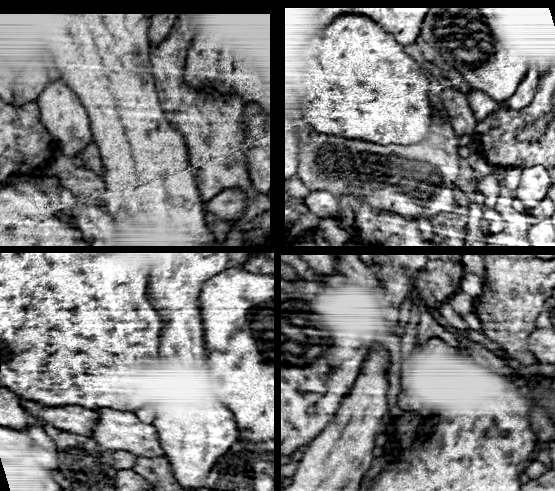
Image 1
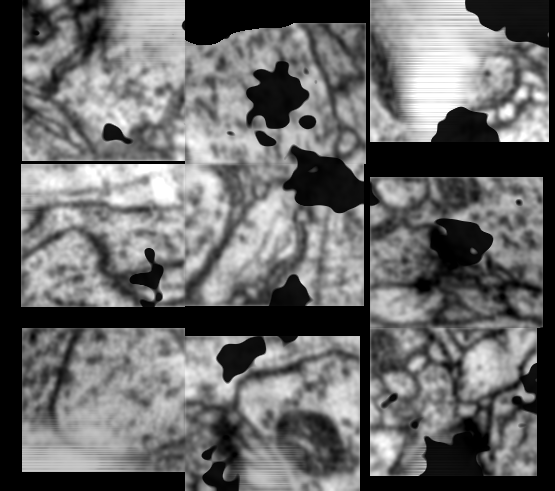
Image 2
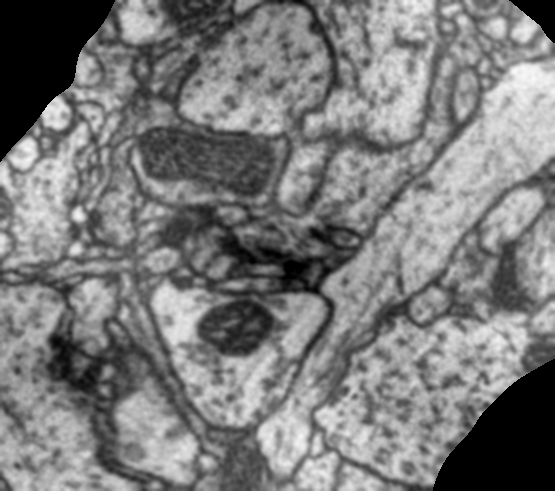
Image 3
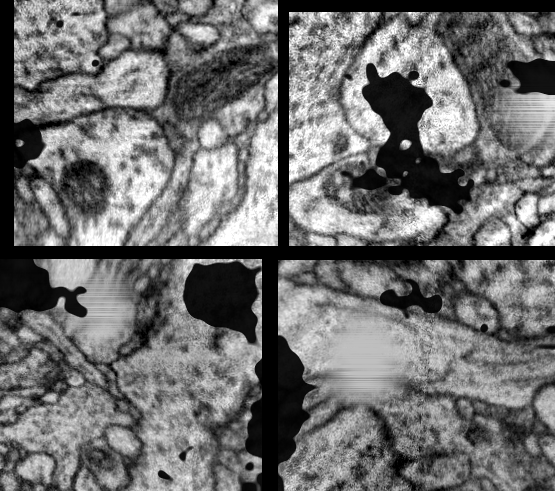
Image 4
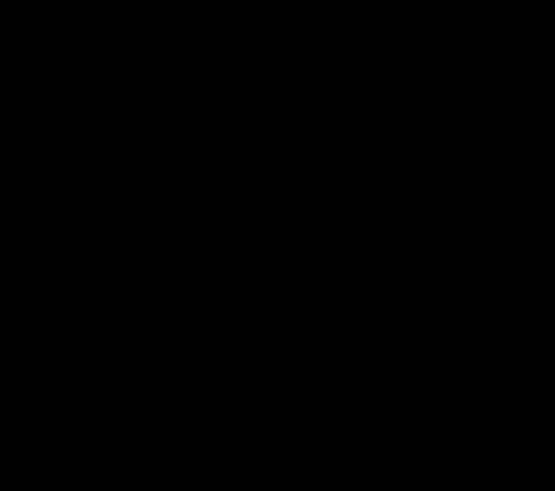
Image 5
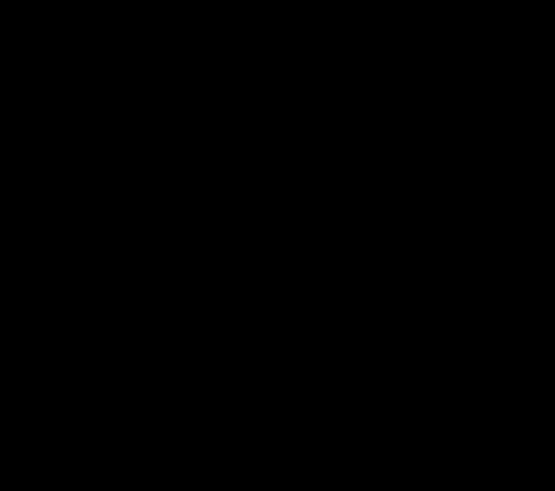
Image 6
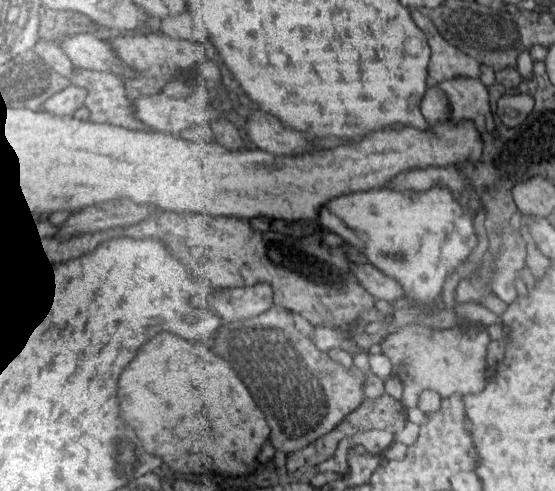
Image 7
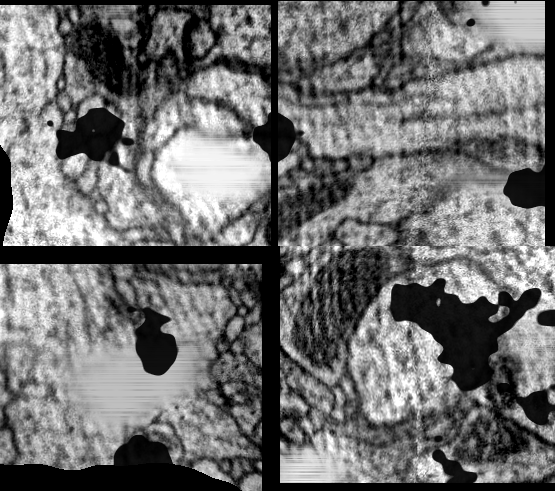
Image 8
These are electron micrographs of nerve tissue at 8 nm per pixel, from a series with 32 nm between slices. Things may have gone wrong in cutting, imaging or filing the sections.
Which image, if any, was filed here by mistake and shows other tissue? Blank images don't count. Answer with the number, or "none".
none

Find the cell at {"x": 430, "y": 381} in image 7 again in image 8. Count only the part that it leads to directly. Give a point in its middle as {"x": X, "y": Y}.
{"x": 173, "y": 312}

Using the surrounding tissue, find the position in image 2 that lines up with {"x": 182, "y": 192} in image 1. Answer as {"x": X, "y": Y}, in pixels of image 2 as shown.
{"x": 170, "y": 193}

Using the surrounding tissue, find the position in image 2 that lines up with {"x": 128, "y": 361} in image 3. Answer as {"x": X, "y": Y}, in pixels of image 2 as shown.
{"x": 219, "y": 294}

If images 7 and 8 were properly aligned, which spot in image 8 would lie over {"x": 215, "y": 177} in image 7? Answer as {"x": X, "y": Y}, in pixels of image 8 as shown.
{"x": 413, "y": 113}

